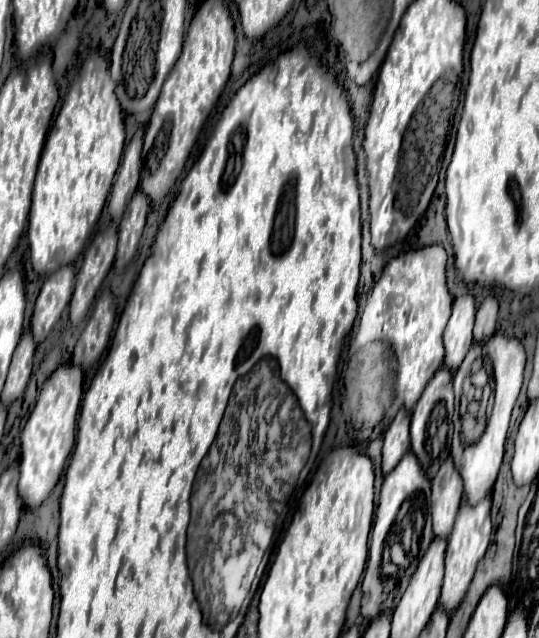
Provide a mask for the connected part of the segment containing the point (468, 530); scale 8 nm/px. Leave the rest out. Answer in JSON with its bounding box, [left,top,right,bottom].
[440,498,492,614]

